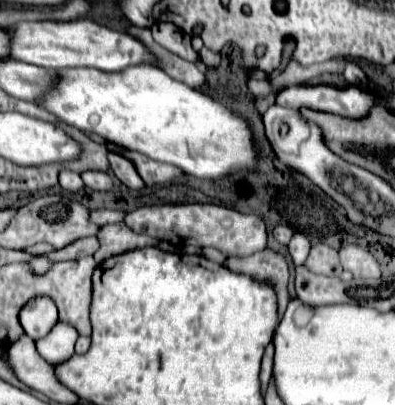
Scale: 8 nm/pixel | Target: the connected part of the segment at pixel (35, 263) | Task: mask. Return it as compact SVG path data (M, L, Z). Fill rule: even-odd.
M38 254L38 256L32 256L26 264L28 264L28 268L30 268L32 274L44 276L54 266L54 260L50 260L46 254Z

